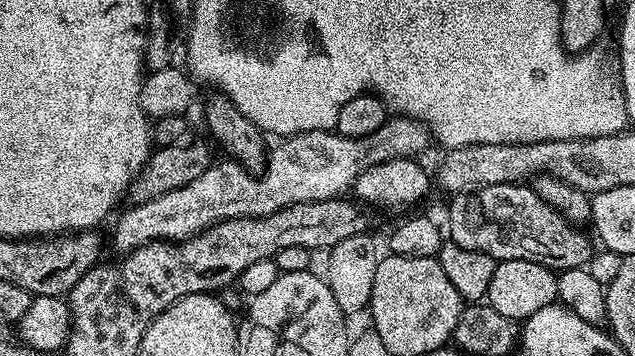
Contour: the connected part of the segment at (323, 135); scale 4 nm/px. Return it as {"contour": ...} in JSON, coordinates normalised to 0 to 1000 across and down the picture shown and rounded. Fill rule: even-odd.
{"contour":[[[622,323],[586,376],[567,388],[515,365],[474,371],[433,404],[438,407],[424,419],[409,489],[356,444],[351,461],[332,458],[321,489],[296,511],[296,522],[283,522],[283,534],[265,534],[265,545],[252,545],[252,556],[200,581],[200,596],[180,629],[181,702],[186,713],[213,708],[228,685],[279,680],[313,663],[321,643],[350,618],[409,612],[461,573],[524,562],[550,542],[557,506],[573,489],[573,478],[606,449],[657,441],[657,427],[680,404],[680,385],[671,368],[671,351],[660,337]]]}

